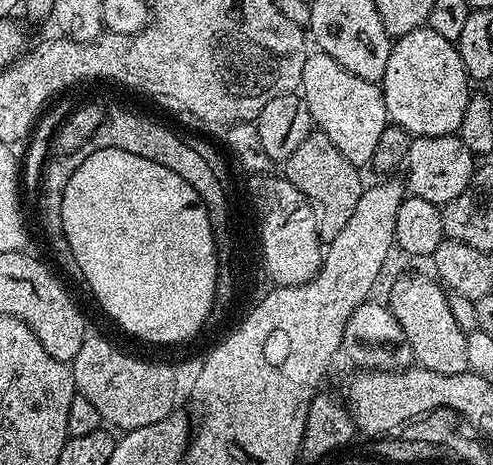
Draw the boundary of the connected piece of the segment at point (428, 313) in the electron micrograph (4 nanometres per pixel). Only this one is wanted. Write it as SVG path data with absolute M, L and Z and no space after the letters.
M405 274L395 279L387 297L389 311L399 320L399 328L403 328L403 336L407 336L407 344L411 344L411 352L420 369L440 374L466 373L469 370L466 334L451 313L445 287L436 277L426 274Z

